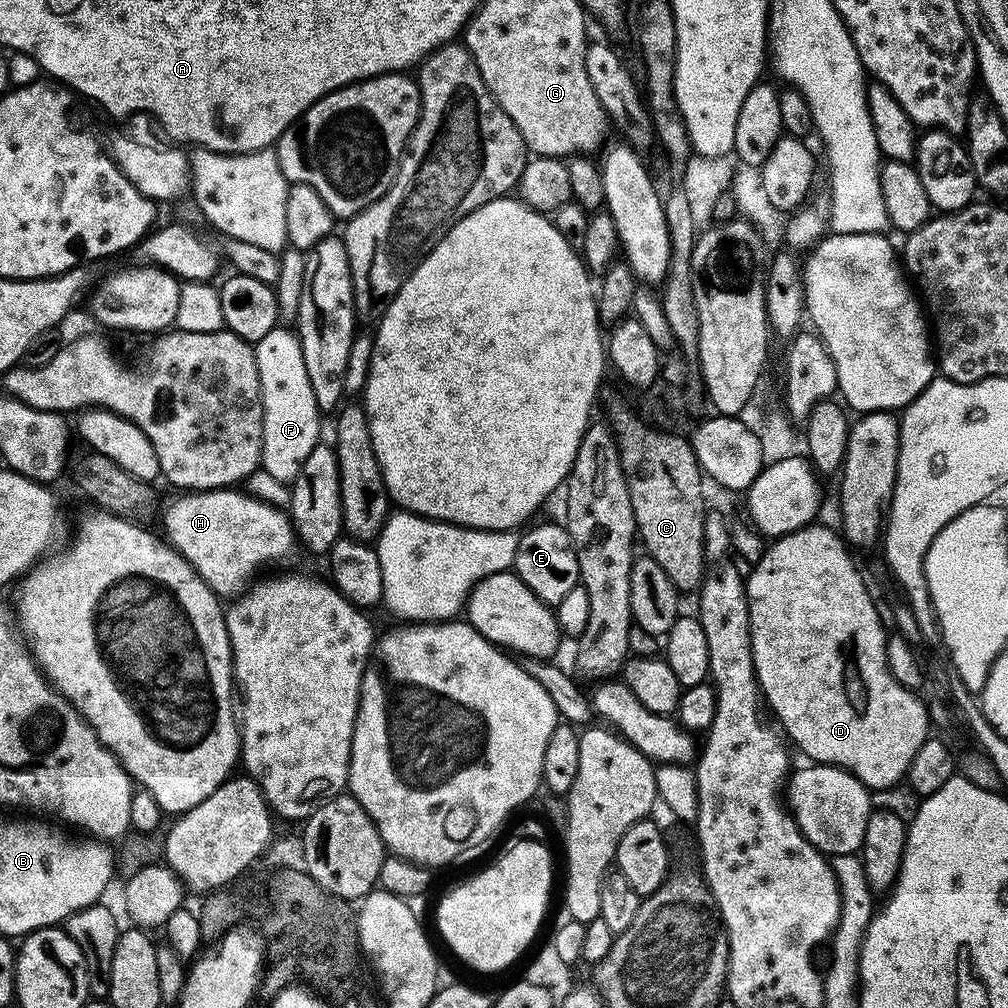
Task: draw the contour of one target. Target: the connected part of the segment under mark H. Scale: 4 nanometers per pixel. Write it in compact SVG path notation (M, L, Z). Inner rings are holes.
M240 490L188 492L162 508L167 543L221 598L239 597L259 568L286 559L298 544L289 513L283 507L257 500L247 491L236 491Z

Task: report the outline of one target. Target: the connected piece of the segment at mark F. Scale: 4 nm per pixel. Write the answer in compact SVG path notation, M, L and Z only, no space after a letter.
M277 326L254 347L263 399L261 467L279 481L289 483L299 474L304 460L320 442L320 411L308 380L300 341L291 329L288 331Z

